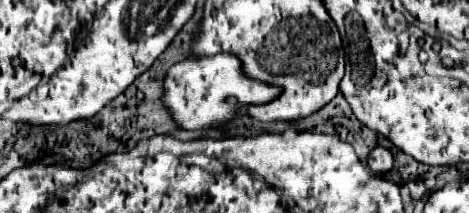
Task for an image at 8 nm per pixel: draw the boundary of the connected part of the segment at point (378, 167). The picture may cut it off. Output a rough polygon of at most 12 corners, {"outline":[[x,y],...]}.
{"outline":[[377,145],[367,165],[375,173],[393,169],[389,149]]}

